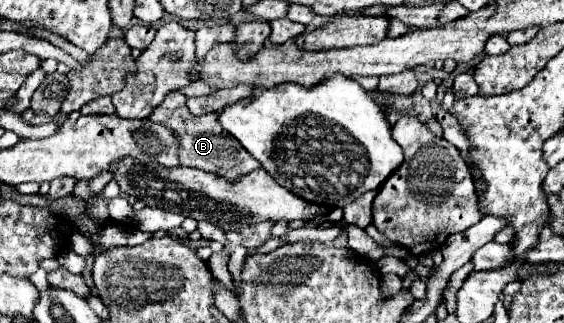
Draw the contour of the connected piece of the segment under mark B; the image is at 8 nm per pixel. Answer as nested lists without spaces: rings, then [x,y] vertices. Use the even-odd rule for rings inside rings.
[[[170,92],[170,96],[166,96],[166,100],[150,116],[150,120],[172,128],[174,134],[178,136],[178,140],[180,140],[178,156],[180,156],[182,166],[192,166],[192,168],[200,168],[200,170],[208,170],[208,172],[220,172],[220,176],[230,176],[232,180],[258,168],[258,162],[248,152],[244,152],[244,148],[240,144],[236,144],[236,138],[232,138],[220,126],[218,118],[216,120],[214,118],[216,116],[212,116],[212,114],[204,114],[204,116],[190,114],[186,108],[186,96],[182,92]]]

